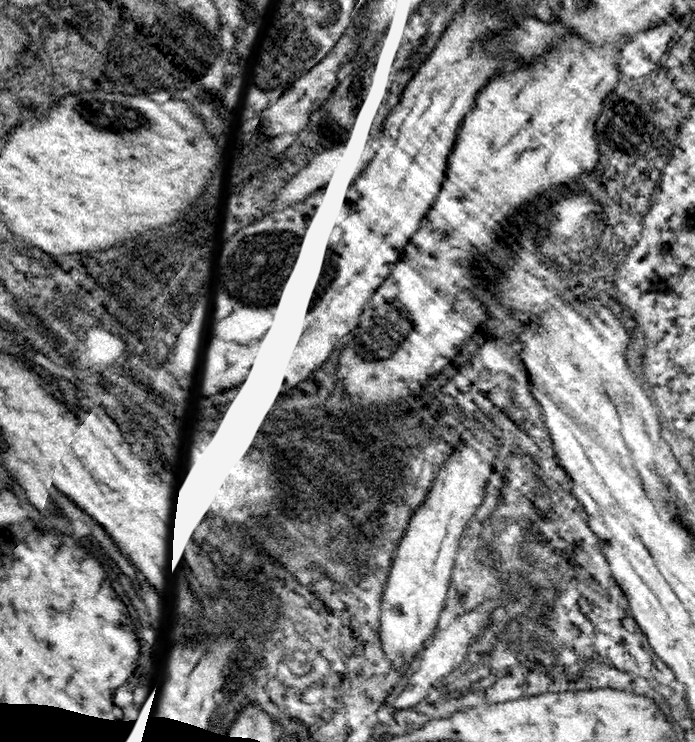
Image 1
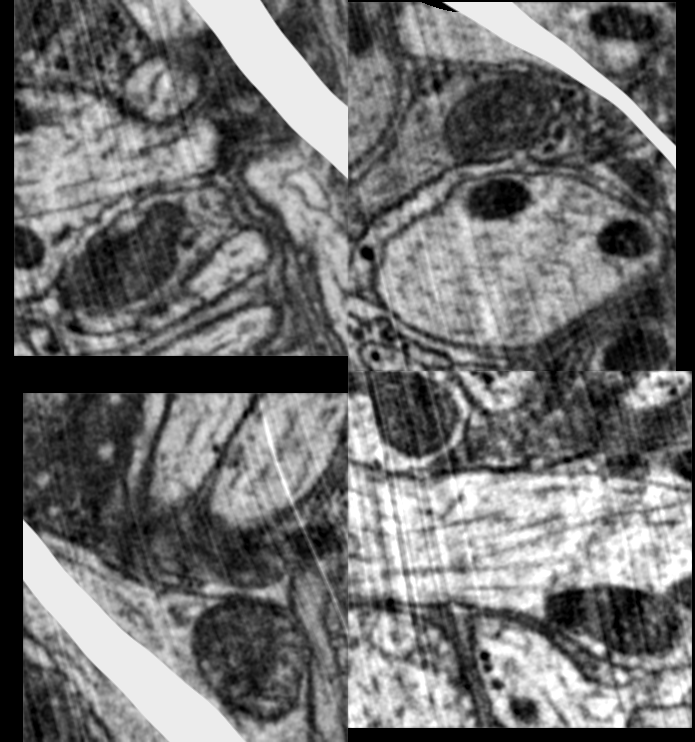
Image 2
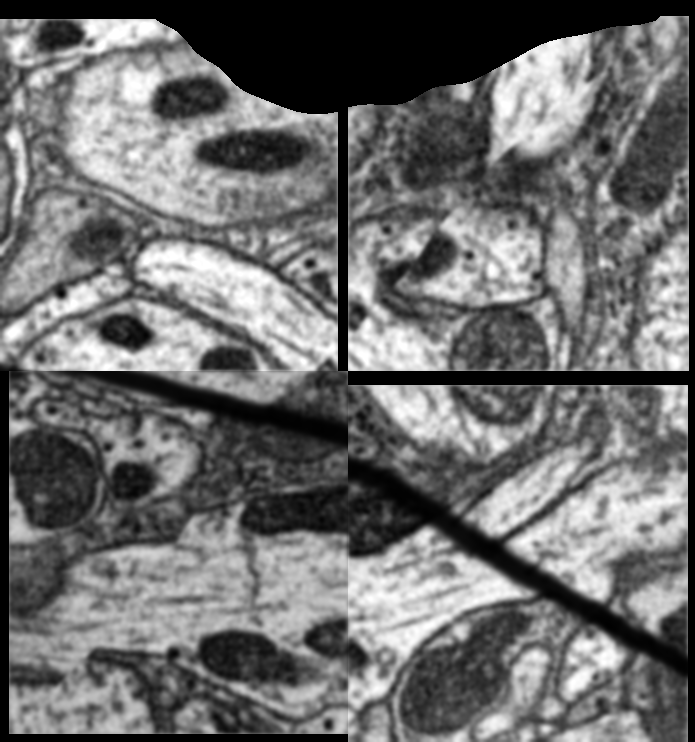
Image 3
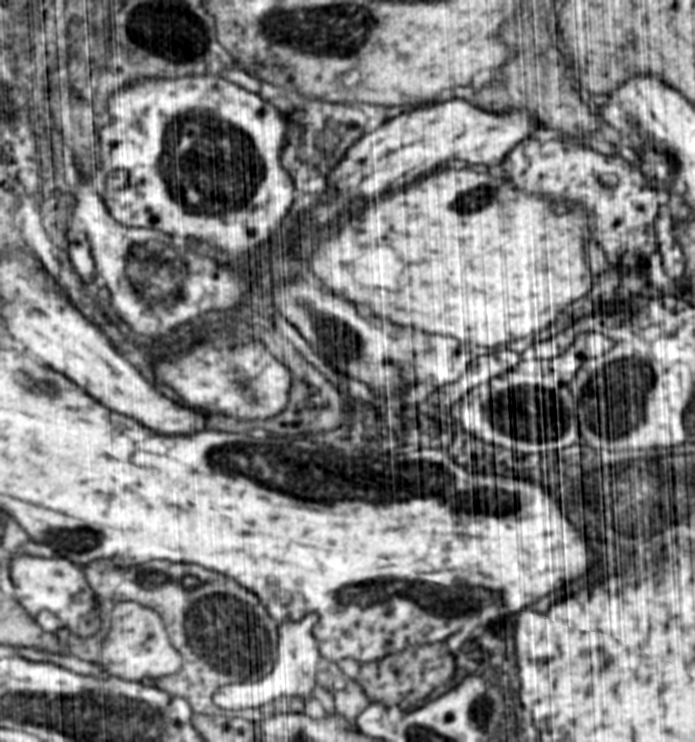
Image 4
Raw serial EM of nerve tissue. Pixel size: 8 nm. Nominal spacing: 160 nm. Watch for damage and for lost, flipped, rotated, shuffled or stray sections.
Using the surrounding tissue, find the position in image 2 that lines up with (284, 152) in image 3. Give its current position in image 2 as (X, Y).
(67, 401)

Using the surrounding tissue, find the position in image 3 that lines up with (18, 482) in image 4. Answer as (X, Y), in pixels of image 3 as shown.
(621, 573)

